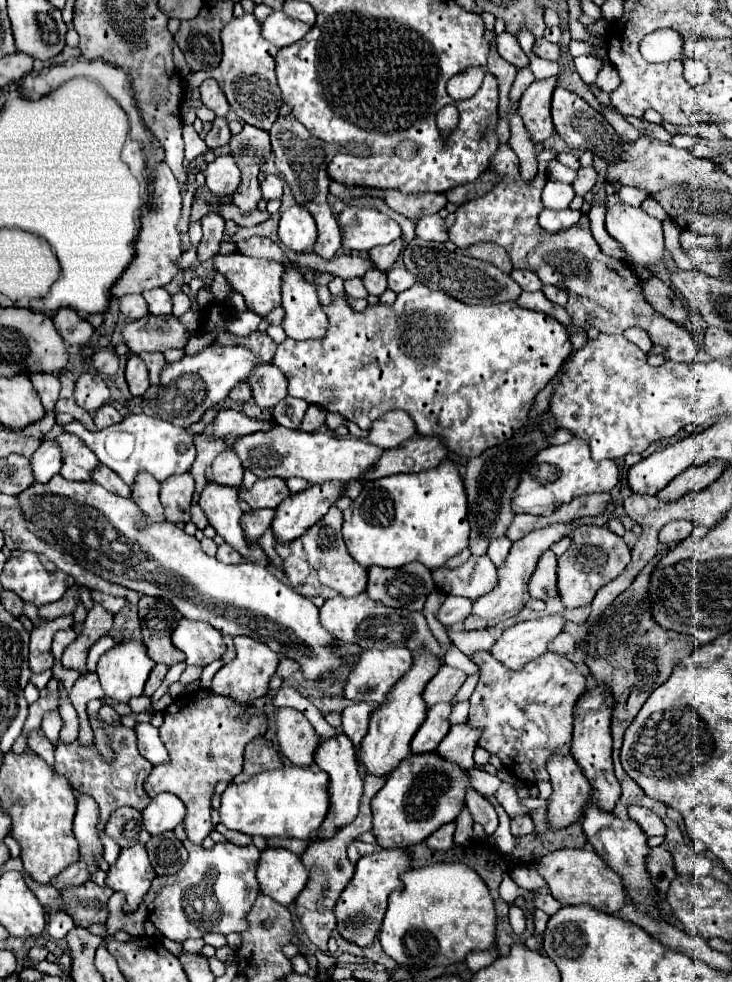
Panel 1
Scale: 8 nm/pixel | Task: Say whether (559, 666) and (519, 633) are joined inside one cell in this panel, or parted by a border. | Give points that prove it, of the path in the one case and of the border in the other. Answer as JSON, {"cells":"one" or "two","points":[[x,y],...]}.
{"cells":"two","points":[[490,651],[490,654],[500,664],[513,671],[521,670],[528,662],[539,658],[547,651]]}

